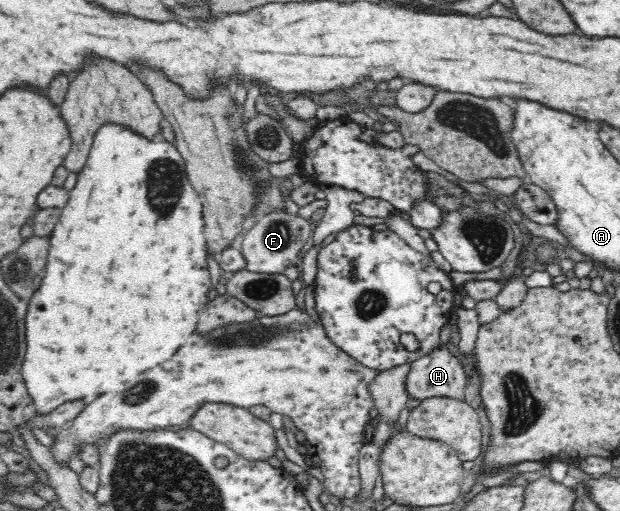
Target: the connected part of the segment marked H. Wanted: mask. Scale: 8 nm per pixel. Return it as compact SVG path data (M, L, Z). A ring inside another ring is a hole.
M442 346L437 352L410 364L405 391L413 400L451 396L464 400L467 379L459 359Z

